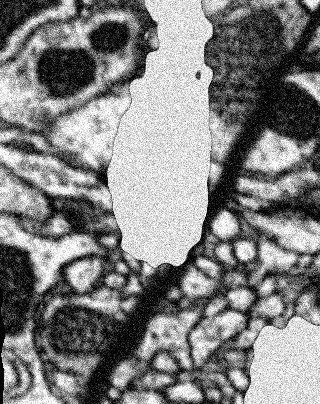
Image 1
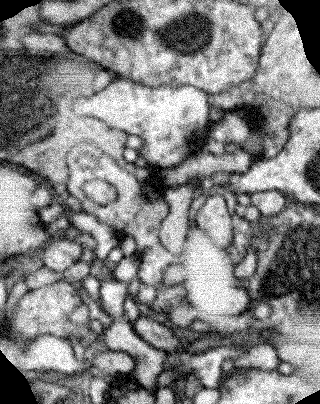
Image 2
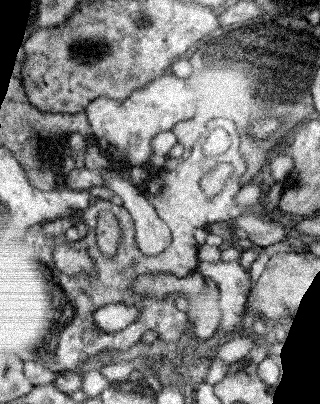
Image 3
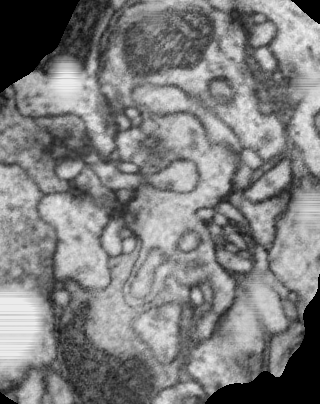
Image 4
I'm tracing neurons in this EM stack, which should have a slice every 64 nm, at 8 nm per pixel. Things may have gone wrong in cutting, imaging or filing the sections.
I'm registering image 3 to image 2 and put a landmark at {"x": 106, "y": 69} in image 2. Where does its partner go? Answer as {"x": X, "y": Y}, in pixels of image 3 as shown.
{"x": 175, "y": 60}

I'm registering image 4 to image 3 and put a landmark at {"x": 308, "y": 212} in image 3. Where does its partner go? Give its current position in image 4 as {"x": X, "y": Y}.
{"x": 256, "y": 314}

